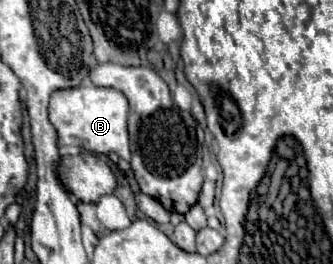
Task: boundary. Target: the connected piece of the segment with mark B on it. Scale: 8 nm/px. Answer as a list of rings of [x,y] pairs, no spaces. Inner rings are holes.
[[[79,85],[71,89],[57,89],[49,103],[49,121],[57,131],[57,145],[77,145],[89,153],[117,153],[129,161],[129,135],[127,135],[129,105],[121,91],[97,85]]]

